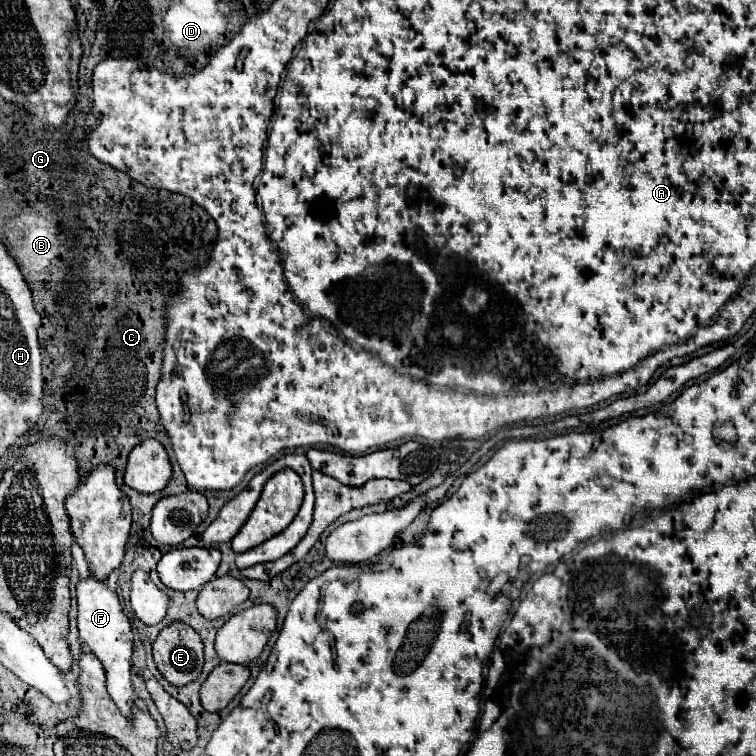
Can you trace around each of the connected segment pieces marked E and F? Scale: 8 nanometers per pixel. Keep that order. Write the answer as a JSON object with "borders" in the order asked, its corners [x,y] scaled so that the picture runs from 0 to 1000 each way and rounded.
{"borders":[[[[231,821],[213,832],[202,851],[202,874],[226,906],[258,901],[269,882],[269,848],[258,832]]],[[[126,761],[104,766],[102,795],[104,795],[104,811],[102,811],[104,843],[115,853],[115,858],[126,864],[126,869],[136,877],[142,888],[142,914],[152,927],[152,933],[160,938],[160,943],[171,948],[173,930],[179,925],[173,909],[173,864],[176,864],[173,824],[163,811],[155,787],[144,779],[142,769],[131,769]]]]}

